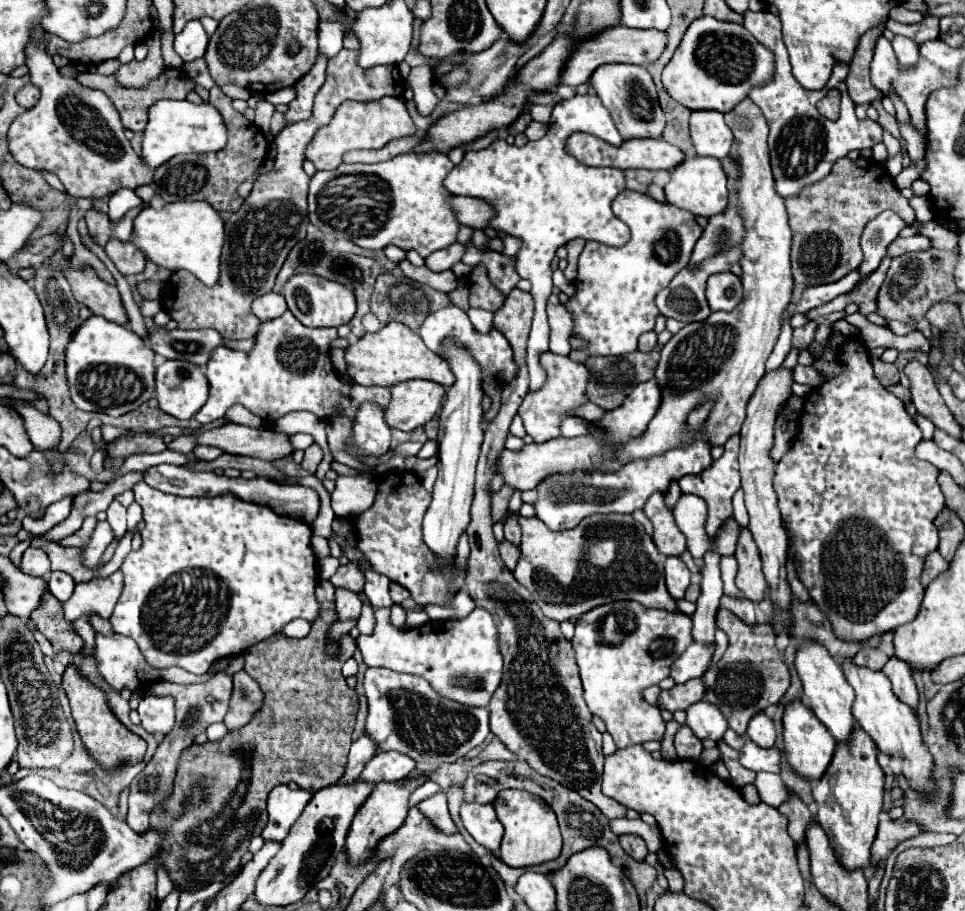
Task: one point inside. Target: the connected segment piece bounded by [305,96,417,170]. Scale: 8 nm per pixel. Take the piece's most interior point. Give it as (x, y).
(356, 125)

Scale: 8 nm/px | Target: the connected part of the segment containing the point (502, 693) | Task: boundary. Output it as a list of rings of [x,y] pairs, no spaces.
[[[515,288],[503,302],[503,306],[495,312],[495,326],[499,330],[505,330],[505,336],[509,338],[509,342],[513,342],[513,350],[517,350],[517,366],[521,366],[521,374],[517,374],[517,378],[509,384],[503,386],[503,394],[501,394],[501,408],[499,414],[487,424],[485,428],[485,440],[481,446],[481,456],[479,456],[479,464],[477,464],[477,482],[475,482],[475,498],[473,498],[473,506],[471,506],[471,524],[467,528],[467,536],[469,536],[469,546],[471,546],[471,556],[469,556],[469,570],[467,570],[467,578],[465,578],[465,588],[469,592],[469,596],[475,600],[475,604],[479,608],[485,608],[491,616],[493,622],[497,626],[499,632],[499,652],[503,656],[503,680],[499,684],[499,688],[495,690],[491,702],[489,702],[489,726],[491,732],[519,758],[525,760],[535,772],[539,772],[541,776],[549,776],[557,782],[561,782],[563,786],[569,786],[571,790],[577,790],[583,798],[587,798],[589,802],[597,804],[597,808],[609,818],[639,818],[637,812],[621,806],[619,802],[613,802],[613,798],[607,798],[605,794],[601,794],[601,774],[603,774],[603,754],[601,754],[601,734],[595,728],[589,708],[585,706],[583,700],[583,690],[581,690],[581,678],[579,678],[579,670],[573,658],[573,646],[571,642],[567,642],[561,636],[559,630],[559,622],[551,622],[549,618],[545,618],[545,614],[541,614],[541,608],[533,602],[533,596],[529,594],[529,590],[525,590],[525,586],[521,586],[513,574],[505,568],[501,556],[499,556],[499,546],[497,540],[493,536],[491,530],[491,494],[487,492],[487,486],[493,478],[493,470],[497,464],[497,454],[501,454],[505,438],[509,434],[509,426],[513,416],[517,414],[525,394],[527,394],[527,386],[529,386],[529,374],[527,374],[527,366],[525,366],[525,342],[529,336],[529,326],[531,326],[531,318],[533,318],[533,298],[529,292],[523,292],[519,288]]]

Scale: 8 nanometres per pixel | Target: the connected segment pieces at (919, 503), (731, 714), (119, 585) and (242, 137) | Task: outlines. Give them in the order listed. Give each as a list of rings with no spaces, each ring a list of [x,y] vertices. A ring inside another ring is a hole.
[[[847,336],[845,340],[849,340],[849,342],[843,342],[837,348],[837,360],[841,364],[841,374],[827,380],[827,382],[823,382],[821,386],[813,388],[805,396],[803,410],[801,410],[801,416],[799,416],[797,436],[793,440],[791,450],[777,464],[773,486],[775,486],[777,498],[779,498],[779,510],[781,510],[783,522],[787,526],[789,550],[793,554],[793,564],[795,564],[799,580],[809,590],[811,600],[829,618],[829,622],[833,626],[833,634],[839,640],[861,644],[861,642],[867,642],[869,638],[873,638],[877,634],[891,632],[897,626],[907,624],[917,616],[923,594],[925,594],[925,588],[921,586],[919,576],[921,576],[921,570],[923,570],[923,564],[925,564],[925,556],[939,548],[939,532],[935,528],[935,518],[945,508],[945,496],[943,496],[943,492],[939,488],[939,482],[937,482],[939,470],[933,464],[929,464],[925,460],[919,460],[915,456],[915,446],[923,440],[923,434],[921,434],[919,426],[915,424],[915,420],[907,414],[905,404],[897,396],[893,396],[885,386],[881,386],[881,382],[875,378],[867,346],[863,342],[859,342],[861,338],[859,336]]]
[[[719,610],[717,626],[727,634],[729,646],[721,660],[703,674],[703,700],[717,706],[723,712],[729,728],[743,736],[749,720],[755,714],[765,712],[765,708],[769,708],[771,704],[779,704],[789,688],[791,676],[781,652],[775,646],[775,634],[769,624],[757,624],[755,628],[745,626],[733,612]]]
[[[117,570],[111,578],[105,580],[91,580],[85,584],[77,584],[73,596],[63,602],[63,614],[67,622],[73,622],[83,616],[99,614],[101,618],[109,618],[113,614],[113,608],[121,596],[123,590],[123,578],[121,570]]]
[[[219,86],[211,88],[211,98],[209,104],[215,106],[219,110],[219,114],[223,116],[223,122],[227,126],[227,146],[223,150],[219,150],[217,154],[207,154],[207,156],[199,156],[199,154],[183,154],[177,158],[171,158],[169,162],[165,162],[165,166],[159,166],[155,170],[155,186],[157,186],[157,194],[165,200],[165,202],[179,202],[179,200],[205,200],[211,206],[215,206],[215,210],[239,210],[241,206],[241,198],[237,196],[237,186],[241,182],[245,182],[245,178],[249,178],[265,160],[267,156],[267,140],[261,134],[261,130],[251,124],[243,114],[239,114],[237,110],[233,110],[231,106],[231,98],[223,94],[223,90]]]

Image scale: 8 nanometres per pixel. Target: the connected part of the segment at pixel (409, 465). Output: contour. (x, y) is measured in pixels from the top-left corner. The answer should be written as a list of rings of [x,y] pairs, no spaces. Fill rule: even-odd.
[[[411,456],[411,458],[407,458],[405,460],[405,468],[411,472],[411,474],[421,474],[421,472],[425,472],[429,466],[435,466],[437,464],[437,458],[433,456],[433,458],[427,458],[427,460],[421,460],[421,458],[417,458],[417,456]]]

